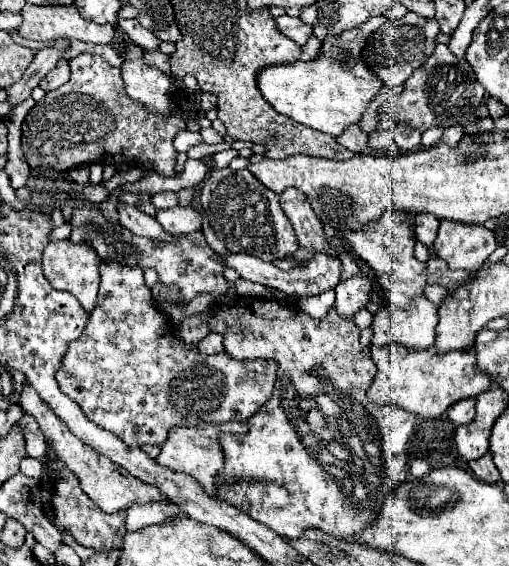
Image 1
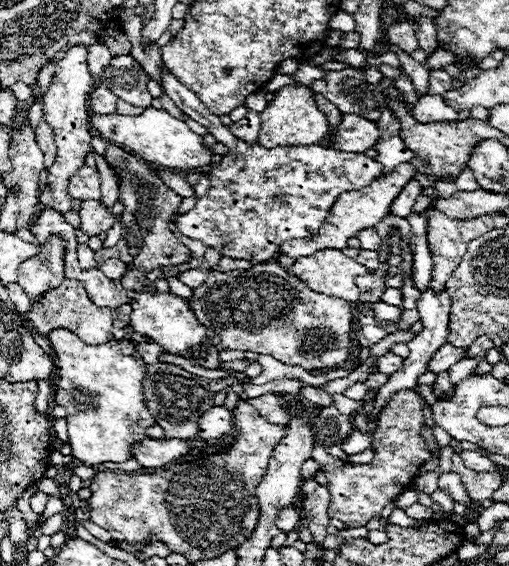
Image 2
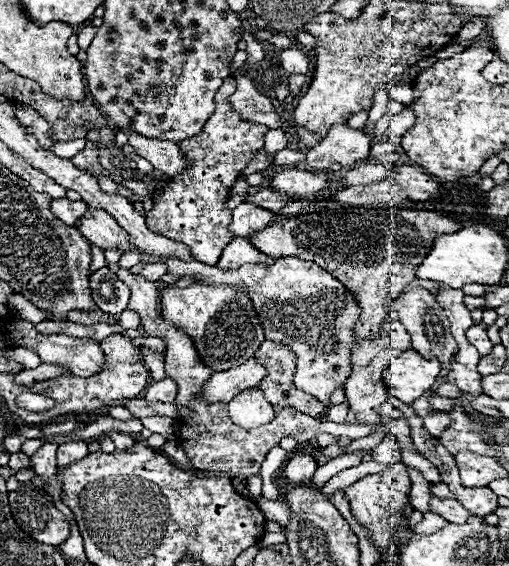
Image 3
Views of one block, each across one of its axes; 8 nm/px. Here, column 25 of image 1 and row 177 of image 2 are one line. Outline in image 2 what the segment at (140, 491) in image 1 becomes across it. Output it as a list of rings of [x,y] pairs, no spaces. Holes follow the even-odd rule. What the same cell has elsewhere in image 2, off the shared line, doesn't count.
[[[400,164],[398,168],[394,168],[394,172],[386,178],[376,180],[374,184],[370,184],[368,188],[362,188],[358,192],[342,192],[342,196],[338,196],[338,200],[334,202],[334,208],[330,208],[326,222],[322,224],[322,228],[318,228],[318,232],[314,236],[306,236],[306,240],[288,240],[286,244],[282,244],[280,254],[288,254],[294,260],[300,256],[312,256],[318,250],[324,248],[336,248],[342,250],[346,248],[348,240],[356,236],[356,232],[360,232],[362,228],[370,228],[376,226],[378,220],[382,220],[382,216],[388,214],[390,204],[394,202],[394,198],[400,194],[400,190],[404,188],[404,184],[416,174],[416,168],[412,164]]]

